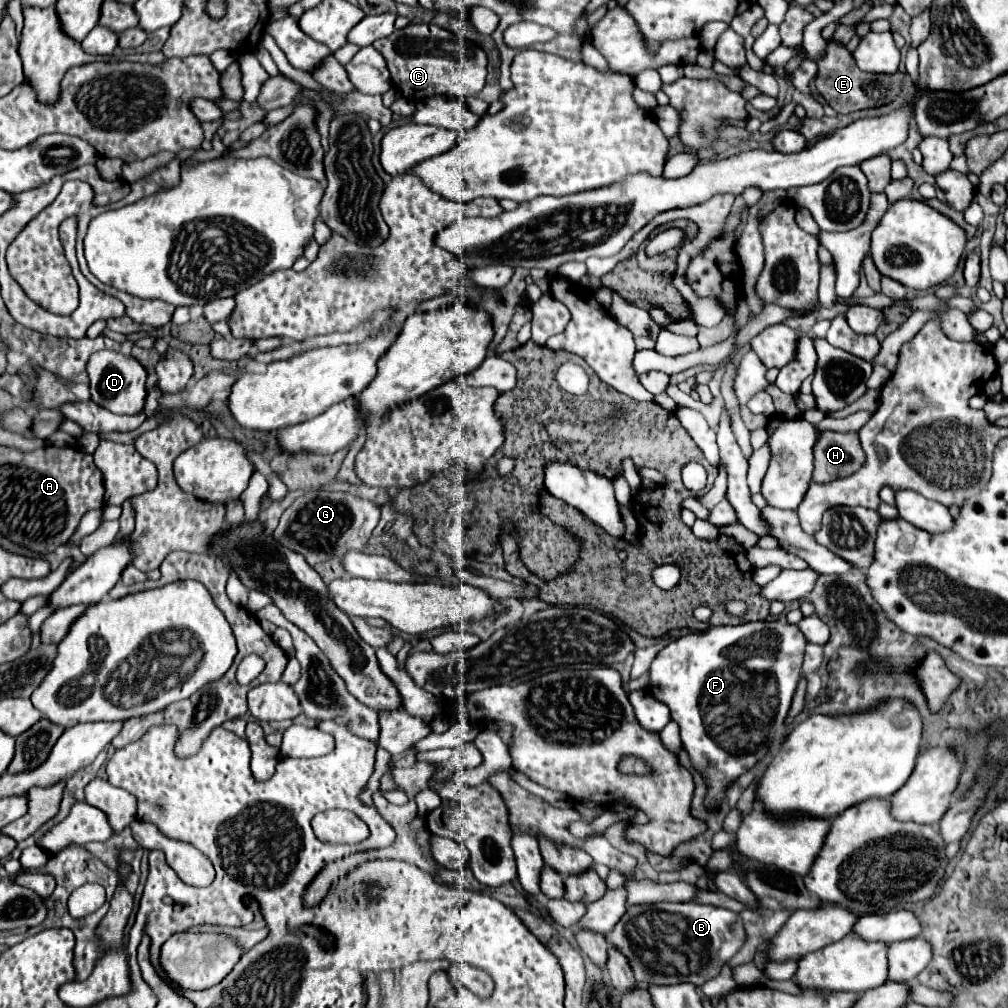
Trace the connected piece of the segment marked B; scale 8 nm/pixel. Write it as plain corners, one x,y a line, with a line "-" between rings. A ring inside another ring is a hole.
650,903
632,905
616,927
606,933
608,945
616,945
630,961
636,981
650,985
694,983
702,985
714,979
722,965
744,945
744,925
740,915
714,905
698,903
-
634,919
648,921
644,927
634,925

